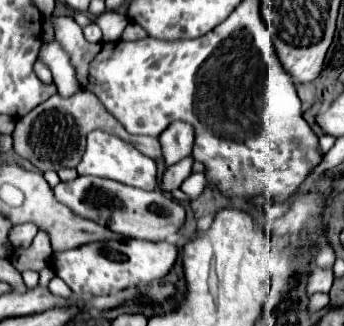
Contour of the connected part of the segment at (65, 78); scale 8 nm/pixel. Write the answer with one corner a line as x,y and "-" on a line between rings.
43,40
41,50
39,50
39,60
43,64
47,64
49,70
53,72
53,84
57,86
59,96
69,98
81,88
79,80
75,76
75,68
71,64
71,58
61,48
61,44
57,40
51,40
51,42

